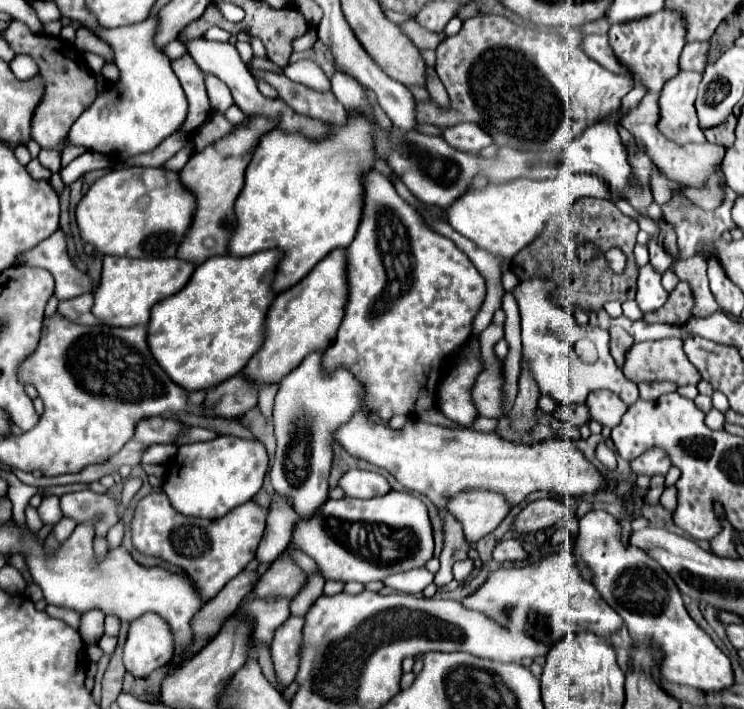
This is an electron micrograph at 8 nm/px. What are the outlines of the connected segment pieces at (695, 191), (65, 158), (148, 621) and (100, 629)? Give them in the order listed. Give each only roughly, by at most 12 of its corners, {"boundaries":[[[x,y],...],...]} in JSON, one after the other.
{"boundaries":[[[716,176],[704,188],[688,188],[686,196],[694,204],[714,210],[724,190]],[[82,146],[62,148],[62,168],[78,158],[86,148]],[[156,612],[130,622],[124,666],[148,676],[174,654],[172,628]],[[100,610],[82,614],[80,636],[86,644],[104,634]]]}

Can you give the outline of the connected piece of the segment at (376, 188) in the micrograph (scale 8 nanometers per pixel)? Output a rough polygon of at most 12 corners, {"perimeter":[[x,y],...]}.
{"perimeter":[[376,170],[322,364],[420,416],[486,282]]}

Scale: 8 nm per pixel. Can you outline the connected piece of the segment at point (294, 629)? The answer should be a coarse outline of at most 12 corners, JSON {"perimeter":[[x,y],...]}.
{"perimeter":[[290,616],[270,642],[280,686],[298,672],[304,618]]}

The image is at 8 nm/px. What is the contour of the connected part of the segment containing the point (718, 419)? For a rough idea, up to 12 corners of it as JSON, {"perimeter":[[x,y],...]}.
{"perimeter":[[716,408],[706,414],[706,426],[722,430],[726,422],[724,414]]}

